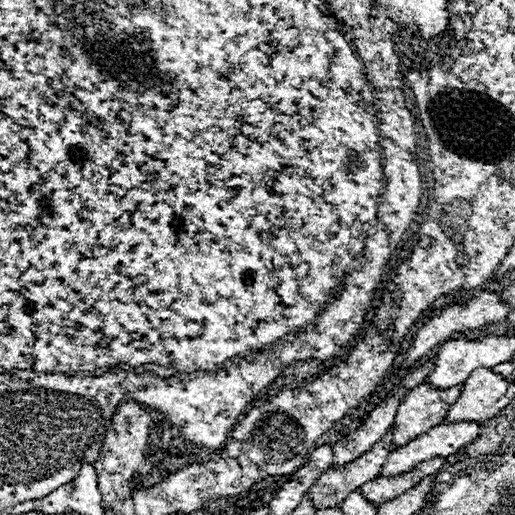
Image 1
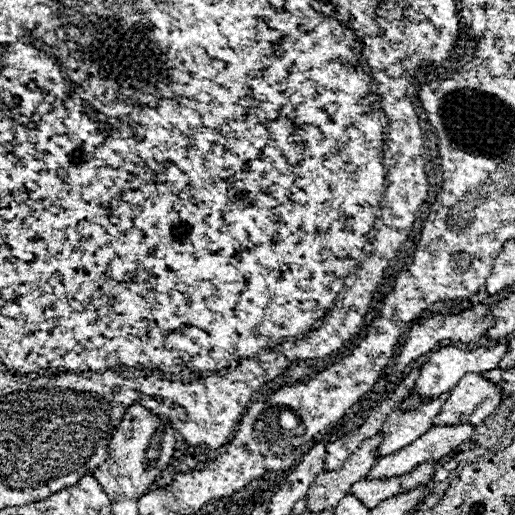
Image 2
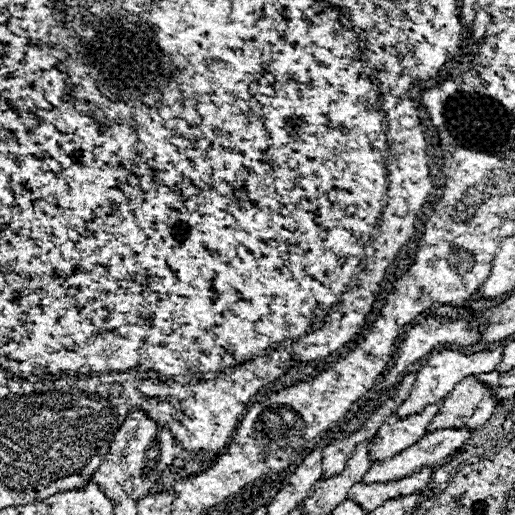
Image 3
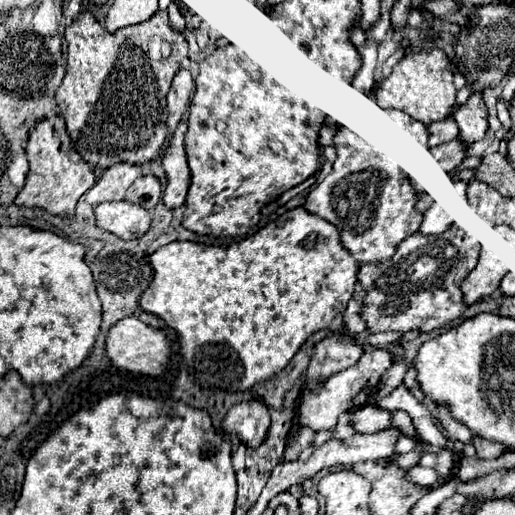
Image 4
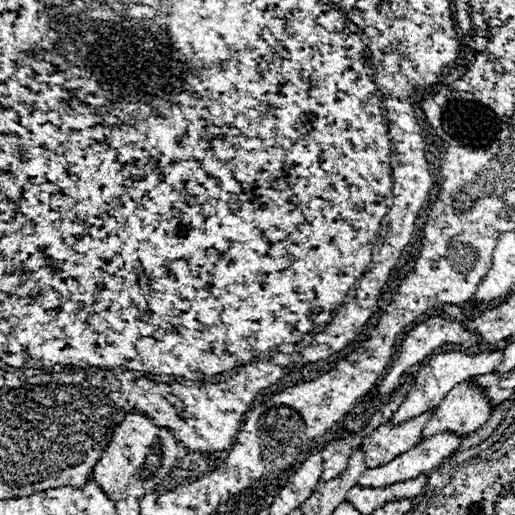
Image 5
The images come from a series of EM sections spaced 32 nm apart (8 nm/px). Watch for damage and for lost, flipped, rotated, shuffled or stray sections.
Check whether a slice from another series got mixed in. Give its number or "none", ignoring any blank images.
4

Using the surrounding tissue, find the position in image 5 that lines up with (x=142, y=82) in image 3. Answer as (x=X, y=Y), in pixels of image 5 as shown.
(x=151, y=85)

